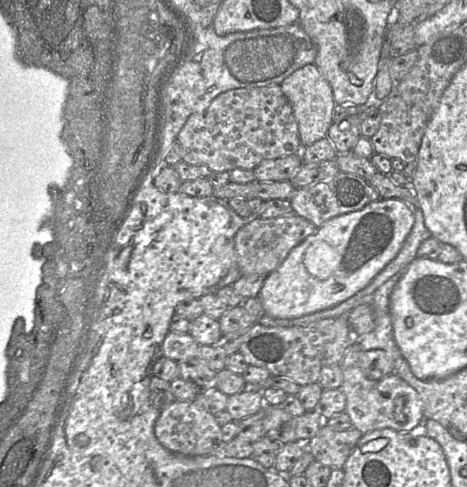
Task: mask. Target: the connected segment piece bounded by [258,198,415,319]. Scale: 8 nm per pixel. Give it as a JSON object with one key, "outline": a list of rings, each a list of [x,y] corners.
{"outline":[[[379,199],[358,211],[333,217],[295,246],[283,263],[269,275],[258,295],[273,318],[294,319],[331,308],[364,289],[399,253],[415,223],[414,213],[399,199]]]}

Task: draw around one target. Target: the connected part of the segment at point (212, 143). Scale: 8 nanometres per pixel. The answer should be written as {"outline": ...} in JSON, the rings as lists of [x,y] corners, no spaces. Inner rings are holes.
{"outline":[[[280,85],[239,88],[218,95],[202,112],[191,115],[177,136],[184,150],[182,161],[190,165],[206,165],[213,172],[230,172],[236,168],[253,170],[264,160],[301,154],[298,123]]]}

